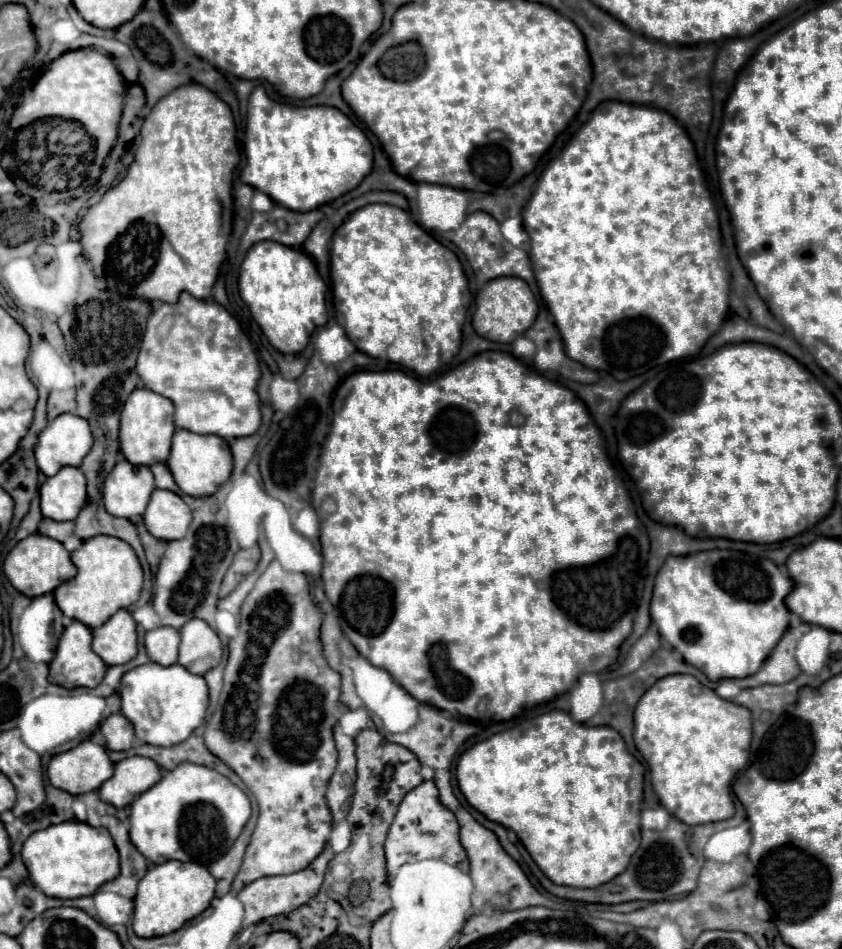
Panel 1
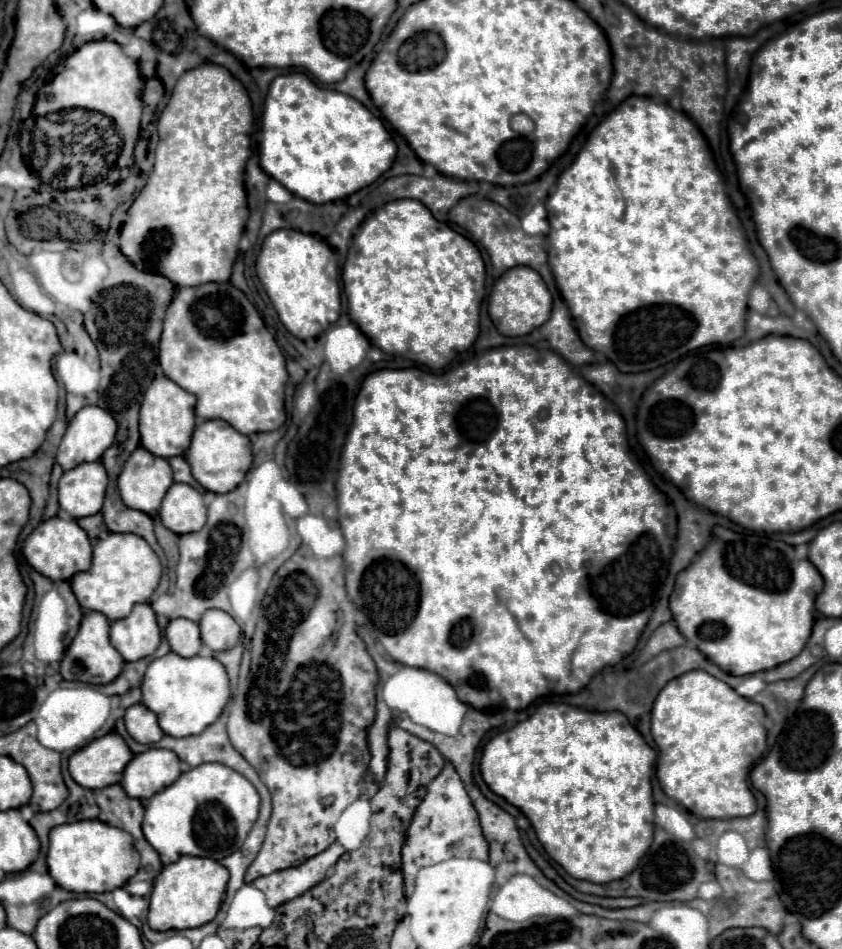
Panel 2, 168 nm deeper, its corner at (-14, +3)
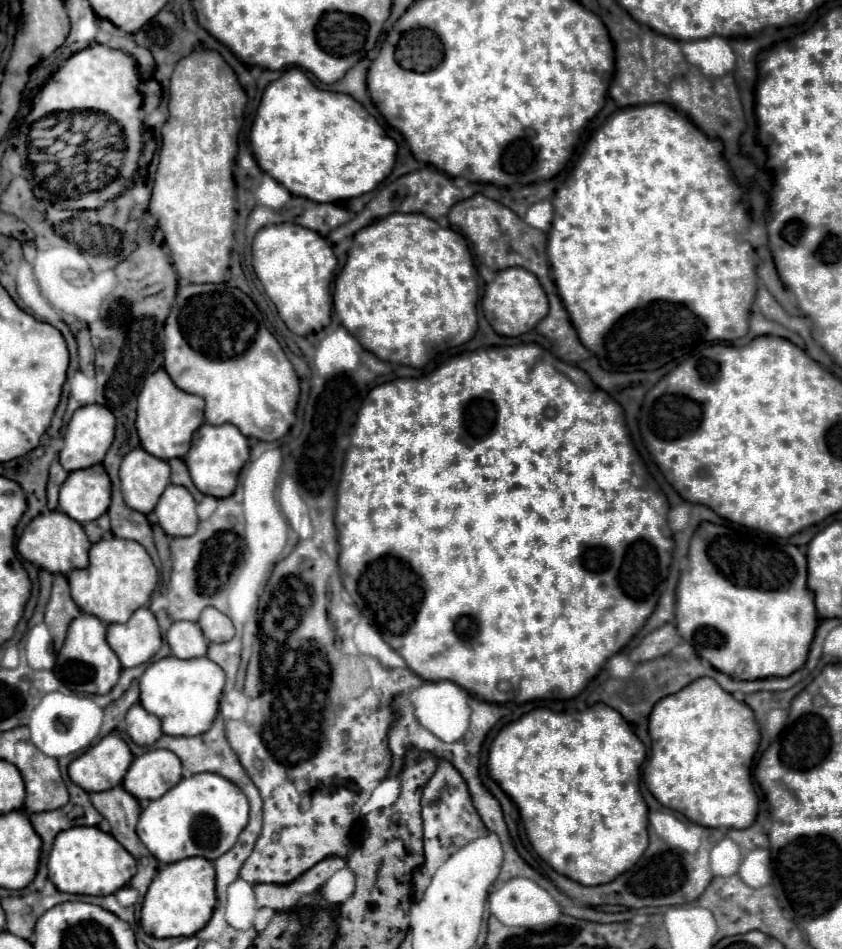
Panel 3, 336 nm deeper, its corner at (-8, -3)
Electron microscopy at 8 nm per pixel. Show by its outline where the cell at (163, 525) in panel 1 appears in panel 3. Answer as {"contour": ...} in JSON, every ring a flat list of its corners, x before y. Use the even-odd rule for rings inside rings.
{"contour":[[168,485,154,509,160,527,172,537,192,535,198,527,196,501,186,487]]}

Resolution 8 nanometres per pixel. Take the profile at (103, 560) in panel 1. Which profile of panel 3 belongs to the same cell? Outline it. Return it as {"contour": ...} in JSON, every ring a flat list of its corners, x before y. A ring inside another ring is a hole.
{"contour":[[104,537,98,543,94,543,90,547,90,563,86,569,74,569,68,575,70,581,70,589,72,589,72,599,76,601,76,605,80,605,80,609,84,613,96,615,100,621,104,623,124,623,128,621,128,617,140,609,146,607,150,601,150,595,158,583,158,571,150,559,150,555,146,553,146,549,136,543,136,541,128,541,128,539,118,539,118,537]]}

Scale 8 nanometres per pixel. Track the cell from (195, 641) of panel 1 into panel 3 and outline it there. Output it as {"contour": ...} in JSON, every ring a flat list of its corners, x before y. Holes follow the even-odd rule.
{"contour":[[206,607,202,611,198,625,200,625,200,629,204,629,204,635,208,637,208,641,216,641,216,643,230,641,236,633,232,621,214,607]]}

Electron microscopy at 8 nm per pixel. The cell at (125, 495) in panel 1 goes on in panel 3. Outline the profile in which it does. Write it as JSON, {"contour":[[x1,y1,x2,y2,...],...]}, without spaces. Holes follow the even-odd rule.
{"contour":[[136,447,122,459,120,481,126,505,146,515,170,483,170,465]]}

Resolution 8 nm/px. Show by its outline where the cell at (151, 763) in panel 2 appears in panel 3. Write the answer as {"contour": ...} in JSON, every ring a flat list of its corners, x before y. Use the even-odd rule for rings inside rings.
{"contour":[[152,749,136,757,122,781,138,801,160,799,182,779,182,763,168,749]]}

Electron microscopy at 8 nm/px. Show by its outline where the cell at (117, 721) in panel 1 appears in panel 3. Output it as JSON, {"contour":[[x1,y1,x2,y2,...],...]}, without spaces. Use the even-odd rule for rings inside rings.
{"contour":[[140,703,132,705,126,715,126,733,130,739,138,745,154,745,162,737,162,725,160,719,152,713,148,713]]}

